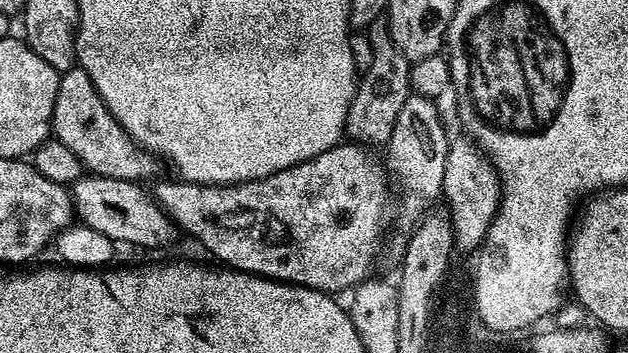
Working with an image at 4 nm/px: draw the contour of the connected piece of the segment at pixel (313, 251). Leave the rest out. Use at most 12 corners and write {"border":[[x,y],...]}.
{"border":[[342,141],[263,179],[159,178],[219,264],[327,293],[371,274],[388,172]]}

